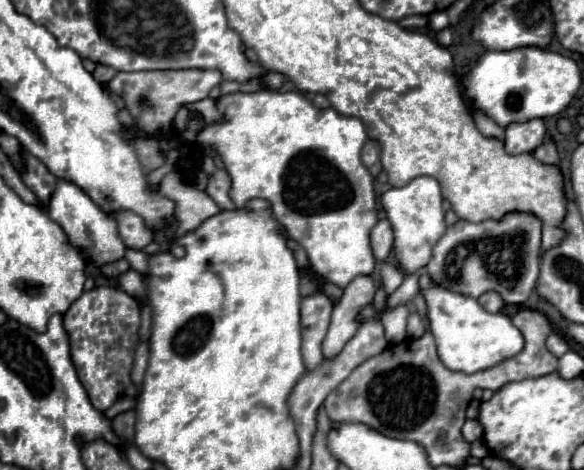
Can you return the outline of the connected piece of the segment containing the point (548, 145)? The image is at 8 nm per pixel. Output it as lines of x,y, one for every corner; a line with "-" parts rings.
546,139
536,151
534,151
534,157
542,163
558,163
558,151
556,151
556,145
552,139

